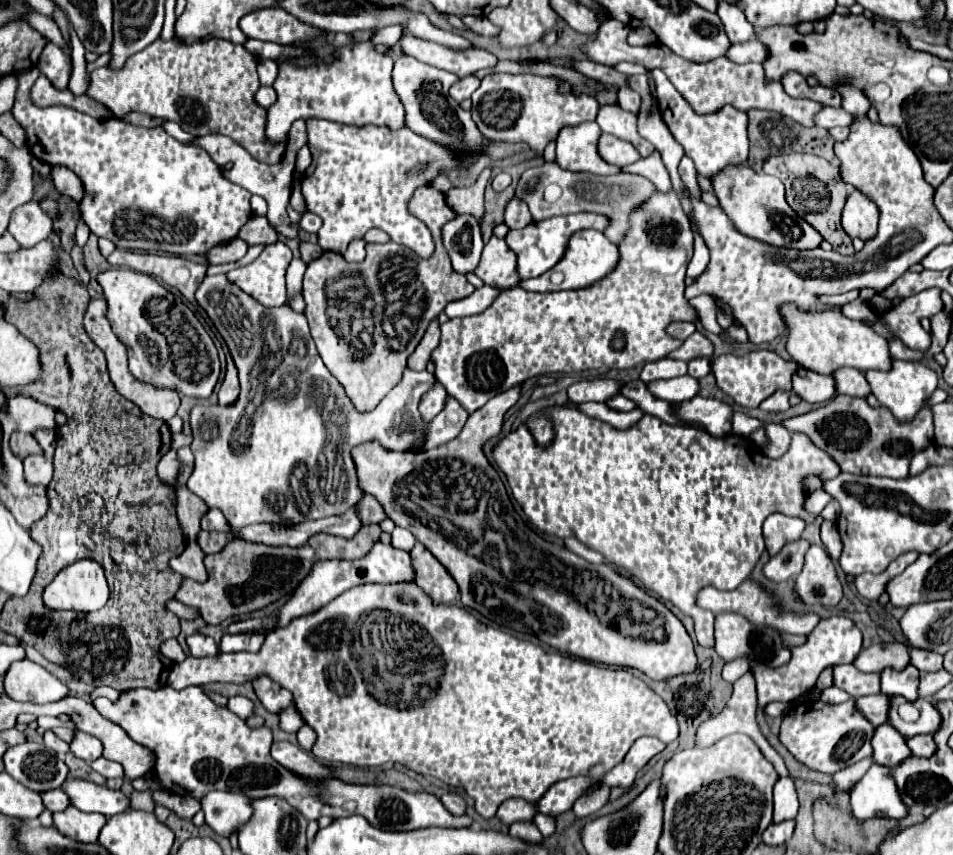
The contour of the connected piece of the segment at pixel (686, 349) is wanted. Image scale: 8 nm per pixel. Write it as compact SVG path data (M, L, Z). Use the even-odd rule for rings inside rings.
M692 333L684 345L672 353L668 353L670 359L680 359L680 361L690 361L694 357L710 357L714 353L712 343L702 335L702 333Z

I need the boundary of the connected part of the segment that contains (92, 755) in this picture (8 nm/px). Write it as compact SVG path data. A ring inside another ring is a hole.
M76 731L76 739L72 741L72 745L70 745L70 751L78 757L78 759L84 759L84 761L88 761L88 763L92 763L92 761L96 761L98 757L102 757L102 743L96 739L96 737L92 737L92 735L88 735L88 733L82 733L82 731Z

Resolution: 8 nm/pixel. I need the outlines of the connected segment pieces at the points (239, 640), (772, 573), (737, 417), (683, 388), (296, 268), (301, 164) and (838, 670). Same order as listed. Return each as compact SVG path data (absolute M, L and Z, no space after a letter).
M224 633L220 641L220 651L260 651L262 643L266 639L266 633L238 633L230 635Z
M806 539L788 543L778 555L770 557L770 561L764 565L764 569L762 569L764 577L770 581L776 581L776 583L796 577L802 571L804 551L808 547L810 547L810 543Z
M734 413L734 417L732 417L732 429L734 429L736 435L748 437L750 433L754 433L754 431L760 429L760 427L764 427L760 419L748 417L748 415L744 415L744 413Z
M682 375L682 377L674 377L674 379L660 379L660 381L648 383L648 389L658 399L664 399L668 403L682 403L682 401L692 399L694 387L700 387L700 383L690 375Z
M293 258L288 273L286 273L286 287L288 287L288 299L302 291L302 275L306 271L306 263L300 258Z
M304 145L300 151L298 151L298 157L296 157L296 173L304 173L310 165L310 151L308 147Z
M838 665L832 671L834 685L844 689L850 697L876 695L880 693L880 675L878 673L862 673L852 665Z

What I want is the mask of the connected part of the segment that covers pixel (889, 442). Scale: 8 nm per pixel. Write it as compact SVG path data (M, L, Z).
M836 395L830 403L814 411L784 419L782 425L790 433L804 433L818 449L826 451L842 471L856 475L906 479L910 459L934 443L930 407L920 409L912 421L900 423L886 407L870 407L866 399L848 395Z

